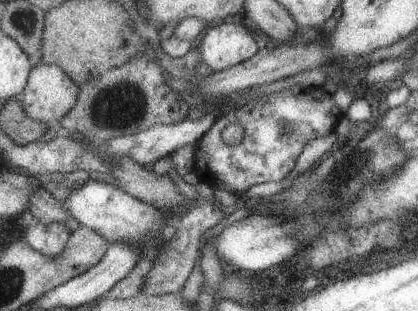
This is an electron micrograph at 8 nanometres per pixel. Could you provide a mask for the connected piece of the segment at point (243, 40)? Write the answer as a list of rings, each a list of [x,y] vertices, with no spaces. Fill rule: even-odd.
[[[230,22],[210,25],[200,40],[204,62],[214,72],[252,59],[260,51],[247,28]]]

